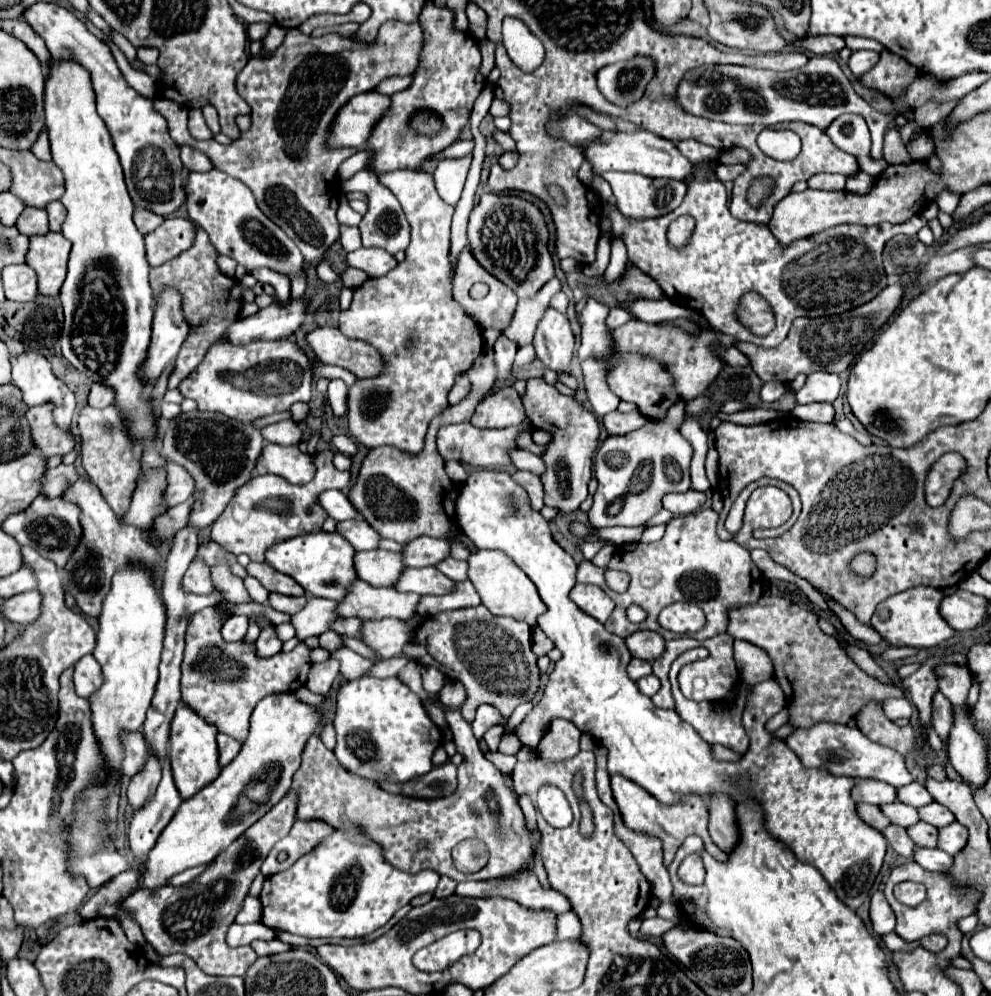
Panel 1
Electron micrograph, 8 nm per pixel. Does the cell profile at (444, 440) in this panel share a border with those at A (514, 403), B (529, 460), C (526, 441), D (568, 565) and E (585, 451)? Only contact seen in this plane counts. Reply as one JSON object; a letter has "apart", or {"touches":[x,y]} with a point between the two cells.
{"A":{"touches":[495,428]},"B":{"touches":[511,457]},"C":{"touches":[519,434]},"D":{"touches":[492,469]},"E":{"touches":[532,420]}}

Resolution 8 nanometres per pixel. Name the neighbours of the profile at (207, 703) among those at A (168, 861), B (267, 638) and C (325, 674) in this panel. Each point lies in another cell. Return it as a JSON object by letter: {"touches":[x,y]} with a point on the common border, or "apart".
{"A":{"touches":[258,704]},"B":{"touches":[264,658]},"C":{"touches":[307,674]}}

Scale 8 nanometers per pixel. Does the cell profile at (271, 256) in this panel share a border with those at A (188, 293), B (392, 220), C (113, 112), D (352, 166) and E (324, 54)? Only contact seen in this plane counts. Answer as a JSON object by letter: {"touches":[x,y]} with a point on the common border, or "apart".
{"A":{"touches":[208,238]},"B":"apart","C":{"touches":[183,189]},"D":"apart","E":{"touches":[264,212]}}

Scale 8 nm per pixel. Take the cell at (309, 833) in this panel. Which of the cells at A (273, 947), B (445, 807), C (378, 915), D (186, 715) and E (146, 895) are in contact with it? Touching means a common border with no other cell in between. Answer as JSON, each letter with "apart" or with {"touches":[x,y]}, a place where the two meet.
{"A":"apart","B":{"touches":[317,820]},"C":{"touches":[301,857]},"D":"apart","E":{"touches":[275,843]}}

